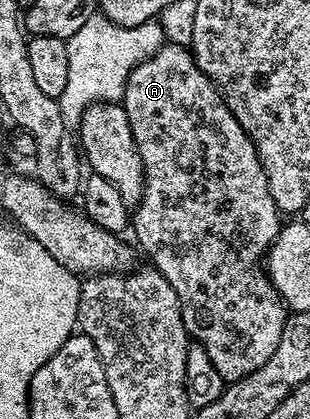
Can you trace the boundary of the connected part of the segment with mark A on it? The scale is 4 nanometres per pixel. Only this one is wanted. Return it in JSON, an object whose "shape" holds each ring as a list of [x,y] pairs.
{"shape":[[[166,42],[150,59],[143,60],[127,77],[123,106],[127,113],[127,121],[131,121],[131,133],[135,137],[137,152],[145,170],[143,197],[140,205],[131,215],[131,231],[137,234],[136,246],[138,248],[141,246],[149,254],[148,262],[156,267],[157,272],[163,277],[167,277],[171,289],[175,289],[179,297],[185,332],[190,340],[196,346],[202,347],[207,357],[211,357],[211,365],[219,369],[219,377],[223,377],[226,384],[234,383],[236,379],[247,377],[247,373],[255,373],[255,369],[259,369],[259,365],[264,365],[271,358],[271,353],[279,349],[279,337],[283,337],[287,318],[287,308],[281,299],[281,294],[273,288],[273,283],[269,280],[266,268],[263,266],[263,260],[269,253],[269,246],[277,240],[277,235],[282,229],[283,215],[278,211],[271,197],[271,189],[267,185],[261,158],[257,156],[257,150],[253,140],[249,138],[249,132],[233,116],[231,109],[225,104],[224,95],[217,90],[217,84],[207,77],[207,73],[203,73],[203,69],[199,69],[189,47],[180,47]]]}

